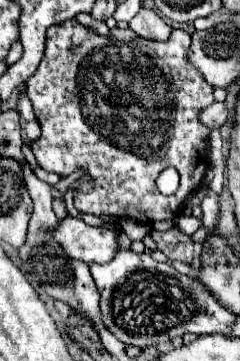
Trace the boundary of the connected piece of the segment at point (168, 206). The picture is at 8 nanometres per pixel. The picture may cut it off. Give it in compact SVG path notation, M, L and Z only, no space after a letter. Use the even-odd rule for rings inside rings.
M68 19L60 25L54 25L48 29L48 37L46 37L46 51L44 51L44 59L40 61L36 73L26 81L26 95L32 103L32 109L36 113L36 119L42 127L42 135L36 143L32 143L32 151L36 155L36 161L42 169L46 171L54 171L58 173L60 177L68 177L70 173L74 173L78 167L84 169L92 181L94 181L94 187L92 191L88 193L82 193L82 191L76 191L74 193L74 207L80 211L80 213L90 213L90 215L96 215L96 217L118 217L118 219L124 219L124 217L130 217L130 219L136 219L136 221L162 221L162 219L172 219L176 215L180 215L180 209L182 209L182 201L186 199L186 195L194 189L198 189L204 181L204 175L208 171L208 137L210 137L210 129L204 127L200 123L200 117L198 113L212 105L214 103L214 87L210 87L206 83L206 79L202 79L200 71L196 71L196 67L192 67L192 63L188 63L188 47L190 47L192 39L186 31L182 29L176 29L172 31L172 37L168 41L155 42L154 49L150 49L146 45L146 39L138 37L132 29L112 29L110 35L102 37L98 33L92 33L92 29L88 31L84 25L80 25L76 19ZM166 167L176 167L176 171L180 173L180 189L174 193L174 195L162 195L160 191L156 191L156 177L162 169Z

